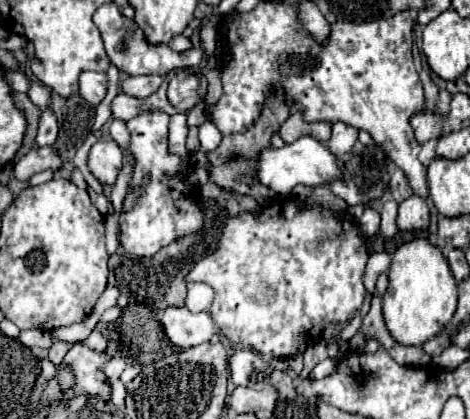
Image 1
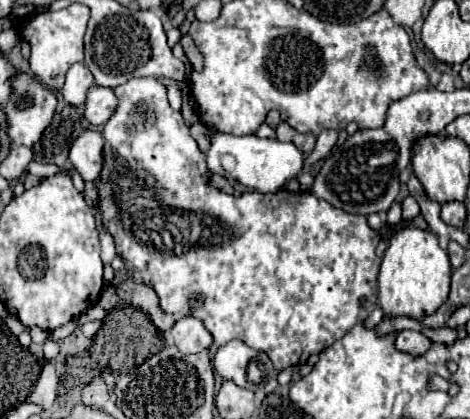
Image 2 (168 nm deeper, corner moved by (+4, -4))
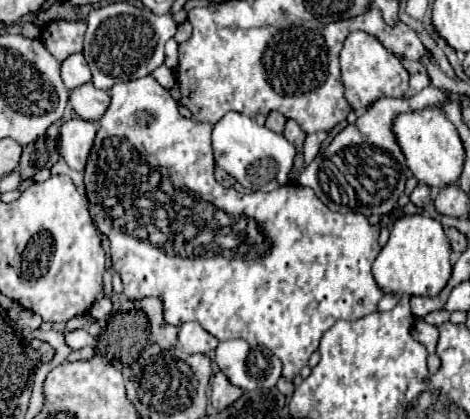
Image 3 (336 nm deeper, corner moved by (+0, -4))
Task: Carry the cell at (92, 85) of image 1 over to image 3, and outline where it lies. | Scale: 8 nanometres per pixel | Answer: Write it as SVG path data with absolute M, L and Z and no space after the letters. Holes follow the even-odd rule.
M73 54L61 64L61 76L65 88L71 92L73 88L79 88L81 84L91 82L91 70L83 58L83 54Z

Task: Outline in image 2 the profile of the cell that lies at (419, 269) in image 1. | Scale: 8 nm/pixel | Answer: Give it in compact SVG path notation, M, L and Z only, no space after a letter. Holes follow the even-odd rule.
M407 226L399 230L383 254L379 268L379 306L387 316L411 316L421 320L425 314L435 312L449 296L449 276L451 264L447 250L437 242L437 236L431 230L421 230Z

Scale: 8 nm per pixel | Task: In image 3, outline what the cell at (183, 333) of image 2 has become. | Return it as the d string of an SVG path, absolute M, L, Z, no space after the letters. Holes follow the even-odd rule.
M185 322L179 326L179 346L189 354L207 354L217 344L219 340L197 322Z

